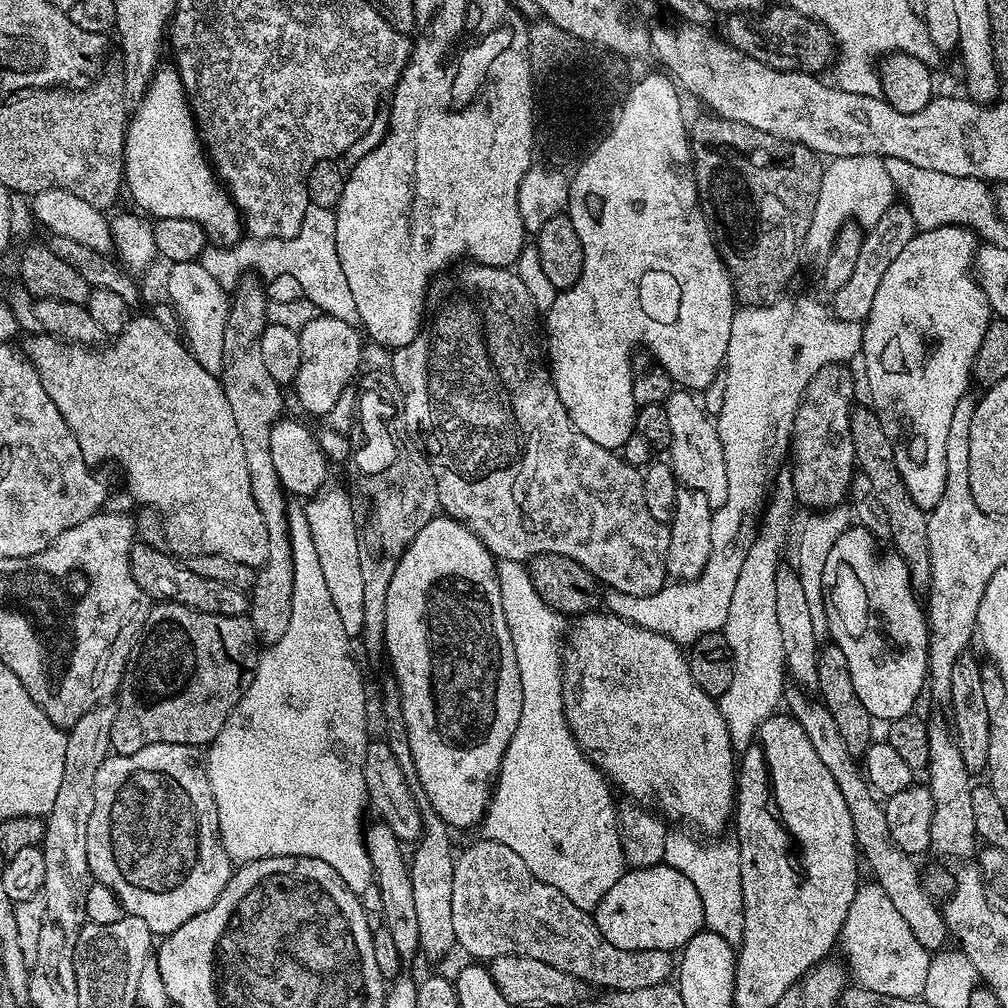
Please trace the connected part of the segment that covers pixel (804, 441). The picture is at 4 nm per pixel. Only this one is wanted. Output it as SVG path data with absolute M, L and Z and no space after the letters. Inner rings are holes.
M827 364L810 378L792 423L790 460L796 499L808 508L827 510L843 505L857 467L854 438L850 436L852 372L848 364Z

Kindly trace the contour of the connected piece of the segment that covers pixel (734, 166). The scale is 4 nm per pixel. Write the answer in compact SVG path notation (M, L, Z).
M707 114L696 125L690 128L690 143L692 146L692 173L696 176L696 189L700 195L700 207L704 209L705 216L711 220L712 238L716 242L716 249L728 276L732 279L732 291L735 299L741 305L765 303L773 295L775 288L784 288L792 280L796 272L796 259L801 259L806 230L810 230L810 218L814 218L814 206L818 202L818 190L822 186L825 165L821 157L811 152L806 146L798 142L790 142L782 138L774 138L774 134L766 134L766 130L754 130L754 126L746 126L737 120L724 120L715 114Z

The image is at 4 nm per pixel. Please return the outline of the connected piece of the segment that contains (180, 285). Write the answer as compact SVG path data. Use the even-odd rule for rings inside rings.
M199 261L180 262L167 269L166 290L184 328L184 340L196 361L200 356L222 356L222 334L231 308L229 293Z

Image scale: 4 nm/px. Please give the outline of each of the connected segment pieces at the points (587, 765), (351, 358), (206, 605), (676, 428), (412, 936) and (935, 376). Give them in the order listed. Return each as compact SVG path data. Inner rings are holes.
M497 559L496 573L498 590L502 590L502 614L506 614L518 674L522 678L522 714L518 714L518 730L514 730L514 738L510 738L510 746L506 746L500 763L500 775L496 778L488 811L482 821L483 835L494 842L502 842L502 846L510 846L510 850L514 850L514 854L518 854L518 858L522 858L533 874L542 878L542 882L554 886L554 890L562 890L562 894L566 894L566 898L583 912L592 912L598 902L602 902L606 890L610 890L610 886L614 886L626 871L620 823L616 817L618 804L612 801L610 781L586 758L566 722L558 624L544 624L556 620L561 613L542 602L538 590L534 590L534 582L530 582L527 563Z
M320 314L299 331L300 361L296 367L296 400L312 416L327 417L348 384L362 368L362 344L357 325L338 322L338 318Z
M136 542L132 545L132 573L134 582L142 586L148 597L156 602L181 604L206 614L222 614L223 616L243 616L249 611L250 596L248 592L238 590L226 582L214 582L214 578L202 578L202 574L194 574L187 563L167 551L159 552L154 546Z
M673 390L663 406L666 419L670 421L670 446L666 449L666 456L677 481L685 488L698 490L713 510L720 508L726 502L730 482L726 482L726 454L722 454L722 442L713 417L705 412L701 401L688 390Z
M382 822L368 824L364 829L364 845L368 851L368 857L372 863L372 874L374 877L375 891L380 891L380 908L384 911L383 923L388 928L395 945L398 946L398 954L403 958L417 955L420 952L420 935L418 934L418 910L414 910L414 894L410 886L410 874L408 873L409 861L406 859L406 852L403 852L402 841L396 837L394 830Z
M943 224L940 228L935 228L929 232L920 230L916 235L906 242L906 247L902 249L902 254L894 258L894 263L887 268L886 274L882 278L882 283L878 285L878 294L874 294L874 306L870 310L868 319L863 321L864 325L864 347L862 349L862 360L864 356L864 376L868 379L868 392L872 395L871 407L876 413L876 417L882 422L882 430L892 440L894 446L894 458L898 462L898 470L902 474L902 482L914 498L914 502L925 510L930 510L942 498L942 490L946 490L946 433L950 431L950 418L954 418L954 406L969 391L968 384L972 380L972 367L978 354L978 346L982 346L982 334L986 334L989 320L993 319L992 309L988 306L988 299L980 285L976 283L973 272L974 257L978 247L977 233L971 228L962 228L958 224Z

